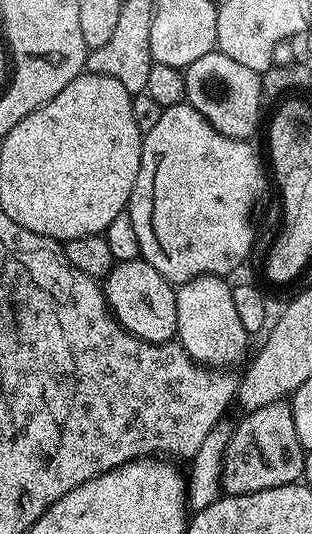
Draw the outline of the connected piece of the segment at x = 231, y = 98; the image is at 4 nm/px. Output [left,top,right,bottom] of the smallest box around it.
[184,50,264,140]

